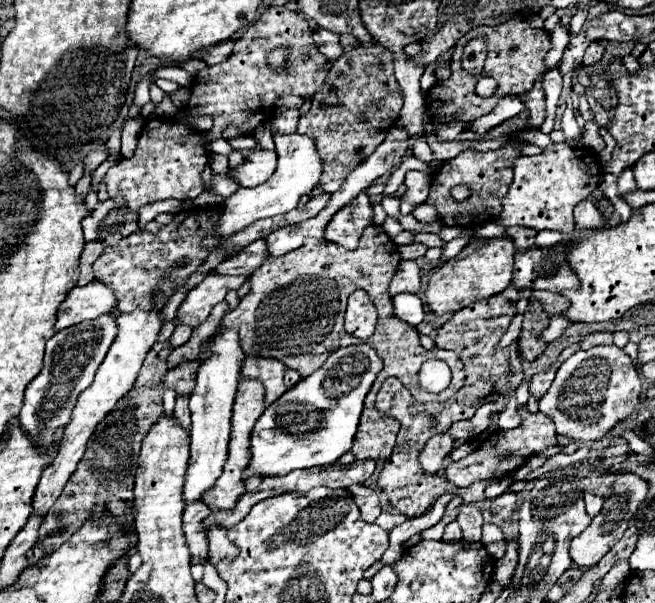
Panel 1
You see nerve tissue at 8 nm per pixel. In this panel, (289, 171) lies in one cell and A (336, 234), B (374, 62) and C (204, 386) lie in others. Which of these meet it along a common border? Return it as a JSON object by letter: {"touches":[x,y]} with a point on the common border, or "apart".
{"A":"apart","B":{"touches":[318,153]},"C":"apart"}

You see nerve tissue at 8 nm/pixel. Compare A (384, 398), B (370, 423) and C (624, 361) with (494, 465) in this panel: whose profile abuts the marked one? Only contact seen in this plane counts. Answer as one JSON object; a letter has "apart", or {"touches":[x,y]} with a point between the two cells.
{"A":{"touches":[475,481]},"B":"apart","C":{"touches":[551,420]}}

